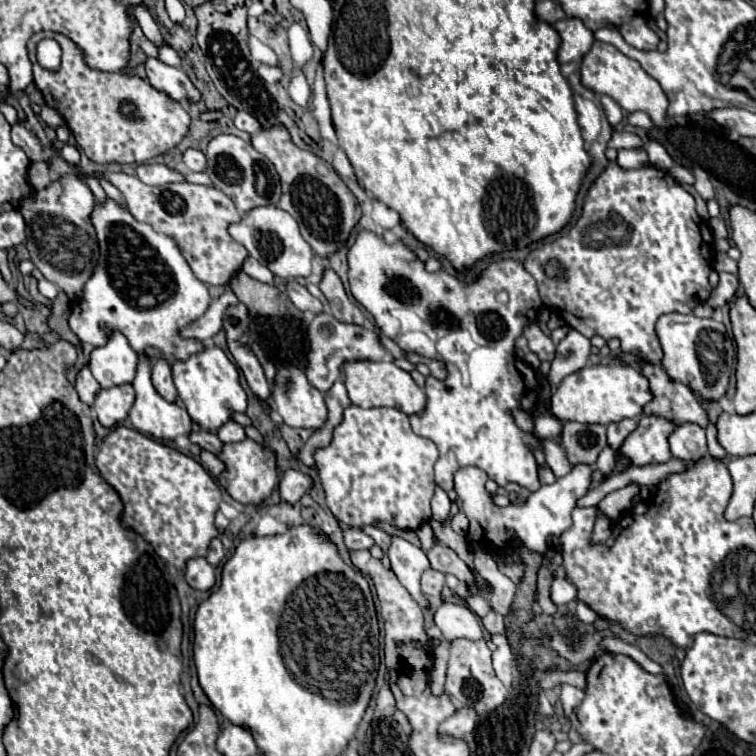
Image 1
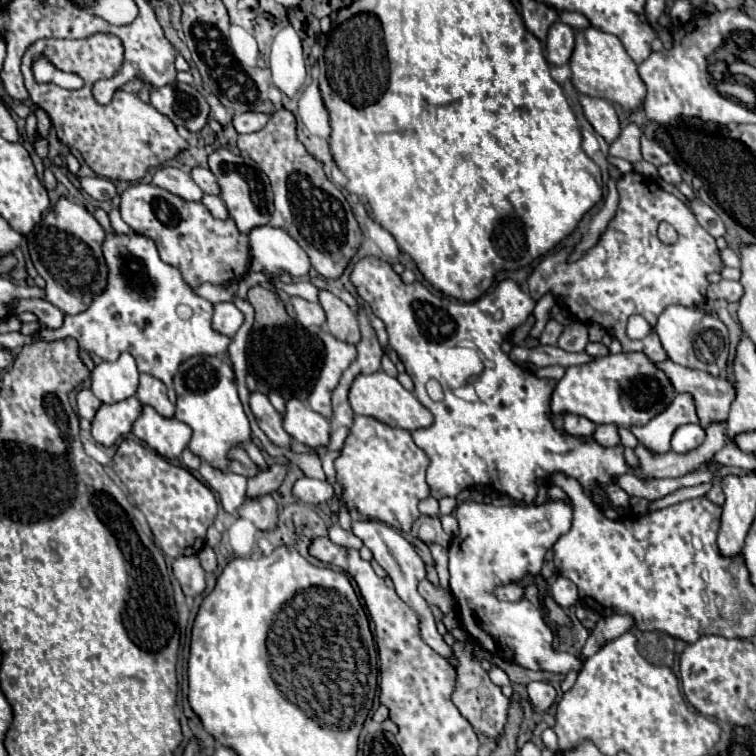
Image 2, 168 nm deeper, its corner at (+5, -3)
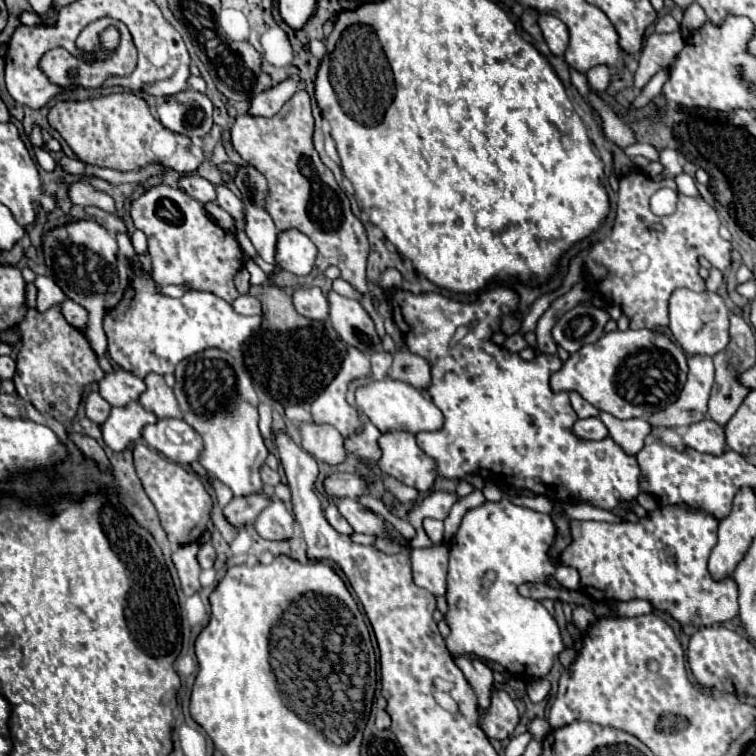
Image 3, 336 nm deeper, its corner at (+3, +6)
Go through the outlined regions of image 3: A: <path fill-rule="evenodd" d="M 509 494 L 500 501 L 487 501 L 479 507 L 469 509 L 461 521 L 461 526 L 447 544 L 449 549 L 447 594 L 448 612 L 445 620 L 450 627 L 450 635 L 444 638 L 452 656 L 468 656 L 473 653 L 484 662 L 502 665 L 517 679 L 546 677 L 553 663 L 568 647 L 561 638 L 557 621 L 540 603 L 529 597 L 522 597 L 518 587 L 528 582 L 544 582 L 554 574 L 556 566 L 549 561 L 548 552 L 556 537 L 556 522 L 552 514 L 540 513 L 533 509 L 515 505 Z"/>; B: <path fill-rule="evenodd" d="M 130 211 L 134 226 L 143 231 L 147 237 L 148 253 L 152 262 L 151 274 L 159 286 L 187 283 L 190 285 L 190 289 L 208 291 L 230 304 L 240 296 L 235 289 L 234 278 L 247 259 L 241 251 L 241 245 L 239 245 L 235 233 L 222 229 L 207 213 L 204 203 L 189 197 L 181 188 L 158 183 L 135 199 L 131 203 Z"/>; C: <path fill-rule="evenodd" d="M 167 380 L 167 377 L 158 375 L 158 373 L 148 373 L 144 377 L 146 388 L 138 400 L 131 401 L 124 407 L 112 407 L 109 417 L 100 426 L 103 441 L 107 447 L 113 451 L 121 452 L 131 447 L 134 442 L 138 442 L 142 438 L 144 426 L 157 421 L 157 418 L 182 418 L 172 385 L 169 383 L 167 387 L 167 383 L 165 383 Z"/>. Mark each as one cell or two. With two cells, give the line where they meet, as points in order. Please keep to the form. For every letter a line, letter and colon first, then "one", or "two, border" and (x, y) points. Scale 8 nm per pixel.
A: one
B: one
C: two, border (137, 400), (148, 409), (158, 417)

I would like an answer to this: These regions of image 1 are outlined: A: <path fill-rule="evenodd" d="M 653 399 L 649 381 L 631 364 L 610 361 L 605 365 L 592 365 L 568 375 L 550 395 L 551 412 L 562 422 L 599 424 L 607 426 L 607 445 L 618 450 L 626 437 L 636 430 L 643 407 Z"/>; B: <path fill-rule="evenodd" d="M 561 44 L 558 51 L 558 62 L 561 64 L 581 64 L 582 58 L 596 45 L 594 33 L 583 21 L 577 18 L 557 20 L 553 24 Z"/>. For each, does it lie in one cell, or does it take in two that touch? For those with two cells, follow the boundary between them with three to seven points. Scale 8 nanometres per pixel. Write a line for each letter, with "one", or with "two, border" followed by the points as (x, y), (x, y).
A: two, border (637, 419), (635, 417), (626, 417), (609, 422), (606, 425)
B: one

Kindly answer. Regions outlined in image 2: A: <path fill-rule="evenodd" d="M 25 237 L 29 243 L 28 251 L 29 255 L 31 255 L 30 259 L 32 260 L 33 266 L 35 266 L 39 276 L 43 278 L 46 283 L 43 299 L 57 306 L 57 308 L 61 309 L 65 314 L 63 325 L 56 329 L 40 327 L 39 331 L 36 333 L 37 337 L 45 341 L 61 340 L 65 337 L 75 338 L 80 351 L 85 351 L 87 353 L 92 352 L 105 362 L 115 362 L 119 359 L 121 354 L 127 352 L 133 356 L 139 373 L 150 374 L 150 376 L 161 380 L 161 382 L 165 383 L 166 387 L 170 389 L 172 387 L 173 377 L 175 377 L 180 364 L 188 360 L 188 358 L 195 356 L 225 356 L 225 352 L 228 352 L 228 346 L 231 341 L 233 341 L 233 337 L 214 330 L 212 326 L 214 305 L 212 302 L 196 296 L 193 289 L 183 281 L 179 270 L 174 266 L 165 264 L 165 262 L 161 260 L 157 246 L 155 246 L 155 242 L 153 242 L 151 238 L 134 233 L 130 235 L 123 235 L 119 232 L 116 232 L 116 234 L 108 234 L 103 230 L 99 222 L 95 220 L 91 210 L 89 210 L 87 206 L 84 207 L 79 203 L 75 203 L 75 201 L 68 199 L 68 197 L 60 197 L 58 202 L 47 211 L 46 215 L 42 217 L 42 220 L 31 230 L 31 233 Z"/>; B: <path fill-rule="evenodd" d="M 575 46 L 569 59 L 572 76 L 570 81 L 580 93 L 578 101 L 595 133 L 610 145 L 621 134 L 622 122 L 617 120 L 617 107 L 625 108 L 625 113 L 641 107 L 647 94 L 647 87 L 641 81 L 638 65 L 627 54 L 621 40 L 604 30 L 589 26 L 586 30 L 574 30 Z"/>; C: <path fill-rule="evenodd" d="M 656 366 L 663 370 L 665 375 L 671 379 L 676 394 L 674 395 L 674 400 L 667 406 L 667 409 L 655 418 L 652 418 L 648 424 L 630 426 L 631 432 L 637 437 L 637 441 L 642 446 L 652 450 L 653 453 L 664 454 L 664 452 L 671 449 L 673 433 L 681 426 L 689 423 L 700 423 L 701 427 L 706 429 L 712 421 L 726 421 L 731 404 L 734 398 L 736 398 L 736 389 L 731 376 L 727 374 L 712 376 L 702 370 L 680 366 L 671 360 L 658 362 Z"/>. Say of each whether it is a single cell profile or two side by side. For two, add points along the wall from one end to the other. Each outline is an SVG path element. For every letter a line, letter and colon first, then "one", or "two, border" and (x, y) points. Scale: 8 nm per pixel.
A: two, border (106, 233), (101, 244), (107, 267), (105, 288), (80, 313), (65, 315)
B: two, border (580, 95), (602, 97), (617, 106)
C: two, border (676, 393), (686, 391), (692, 396), (700, 422)

